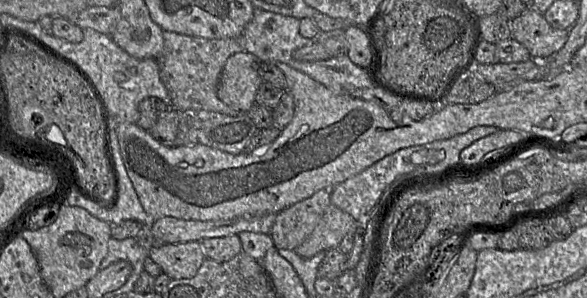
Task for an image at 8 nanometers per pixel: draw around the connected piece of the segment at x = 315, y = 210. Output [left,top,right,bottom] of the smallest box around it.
[269,190,331,250]

